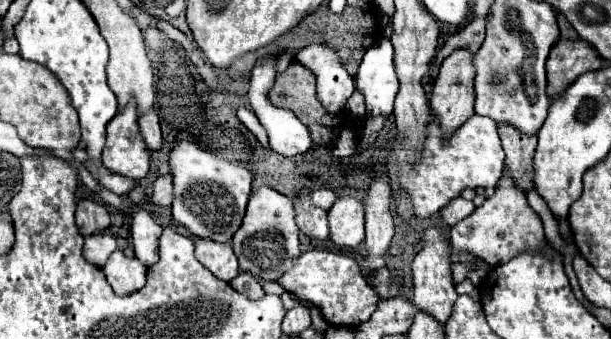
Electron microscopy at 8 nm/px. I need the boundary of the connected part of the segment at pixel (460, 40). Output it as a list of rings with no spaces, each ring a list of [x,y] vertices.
[[[474,18],[456,36],[450,36],[444,42],[444,46],[437,51],[436,58],[434,58],[434,66],[430,69],[430,76],[432,78],[438,76],[442,60],[446,56],[450,56],[456,48],[464,48],[475,54],[484,42],[484,24],[486,24],[484,18]]]

